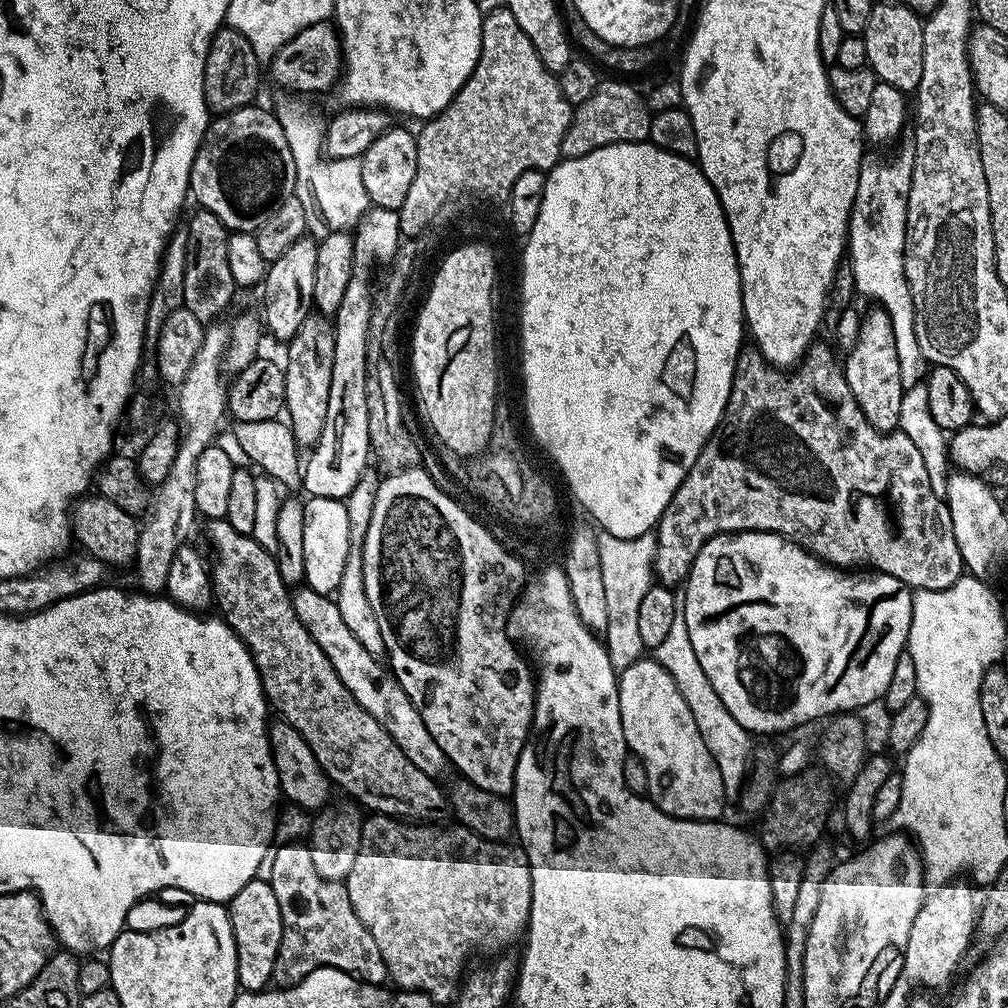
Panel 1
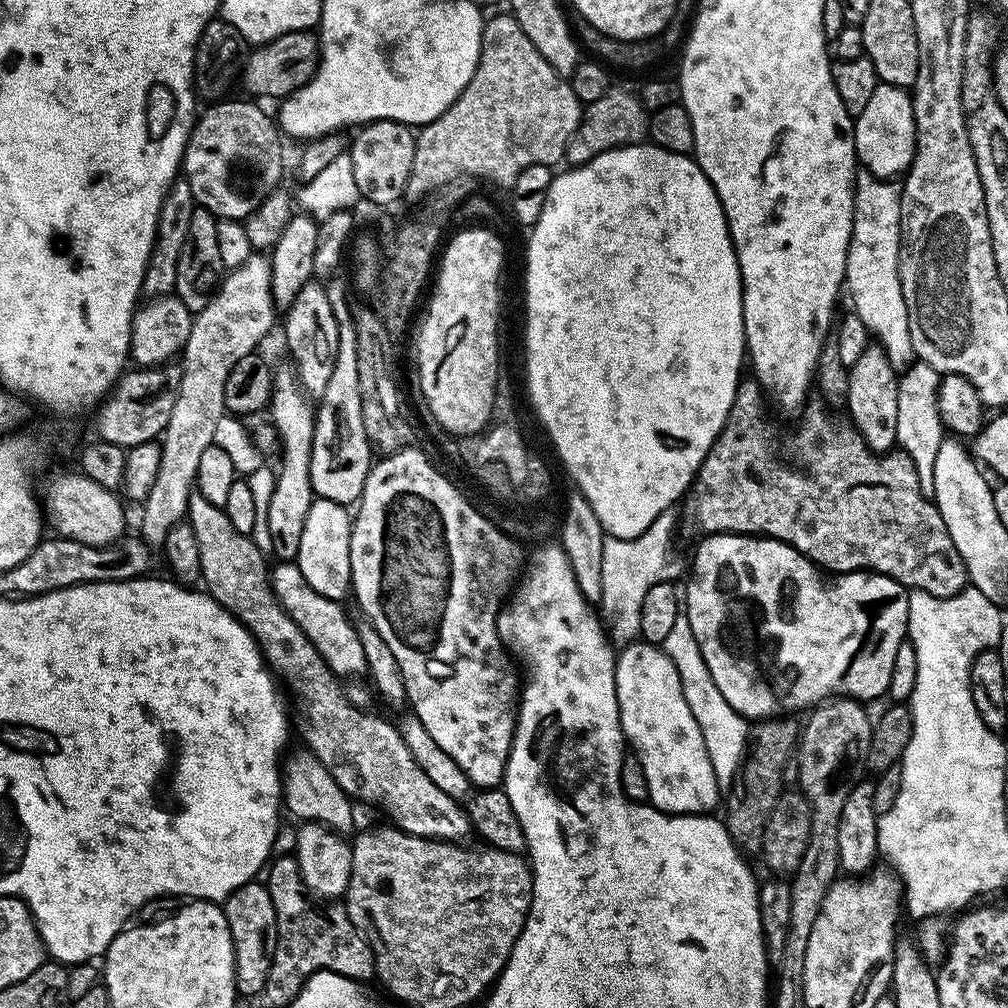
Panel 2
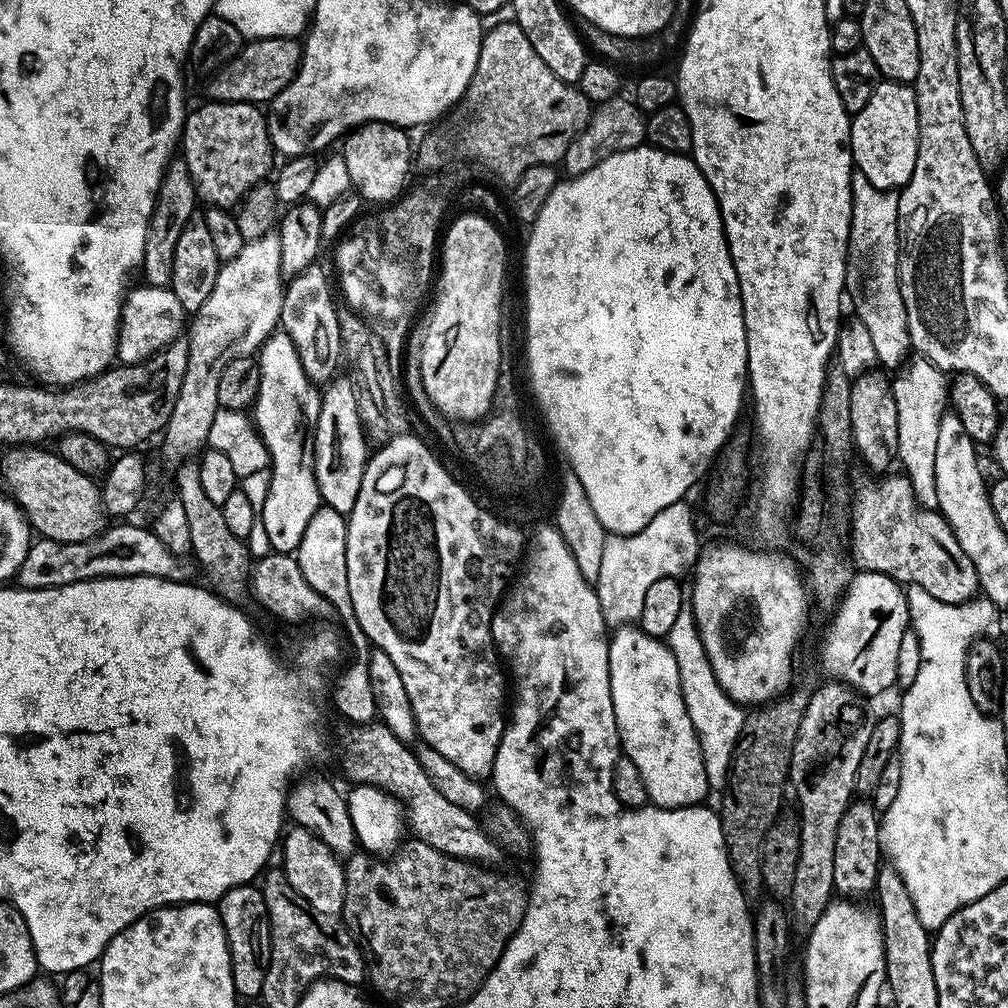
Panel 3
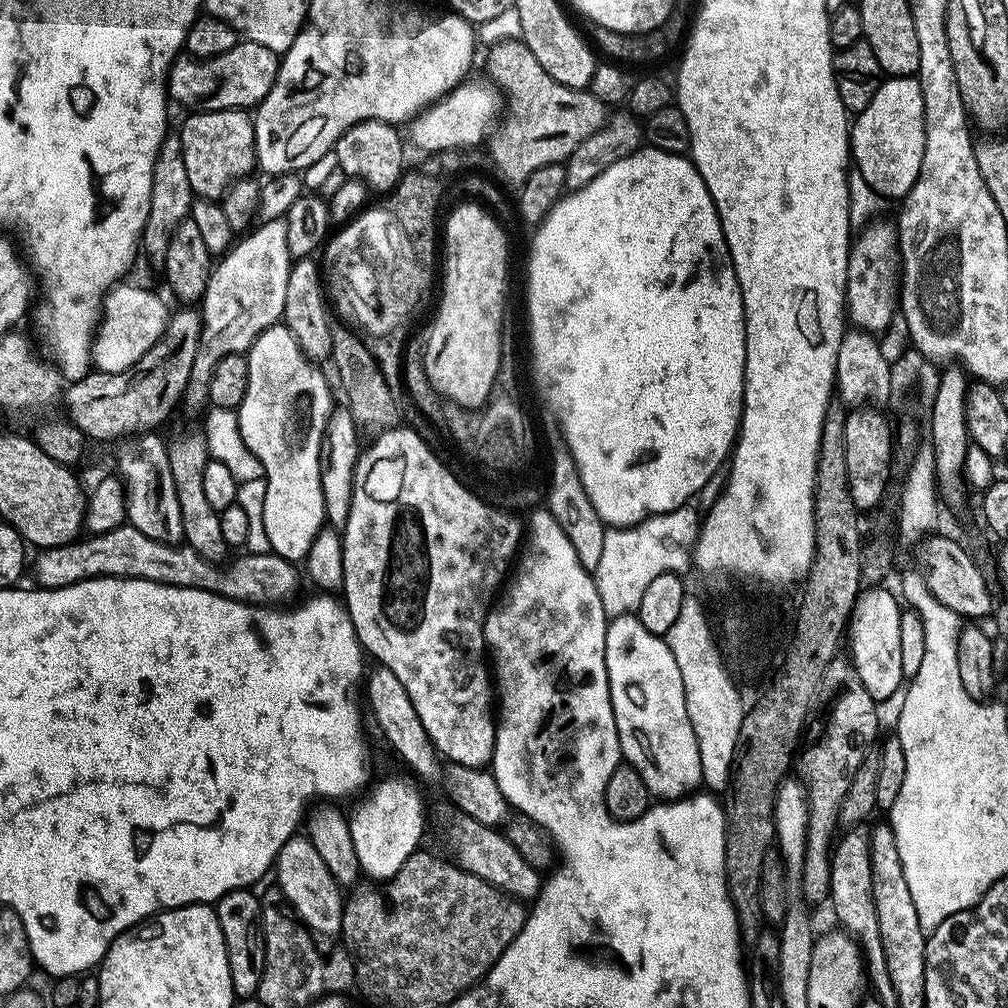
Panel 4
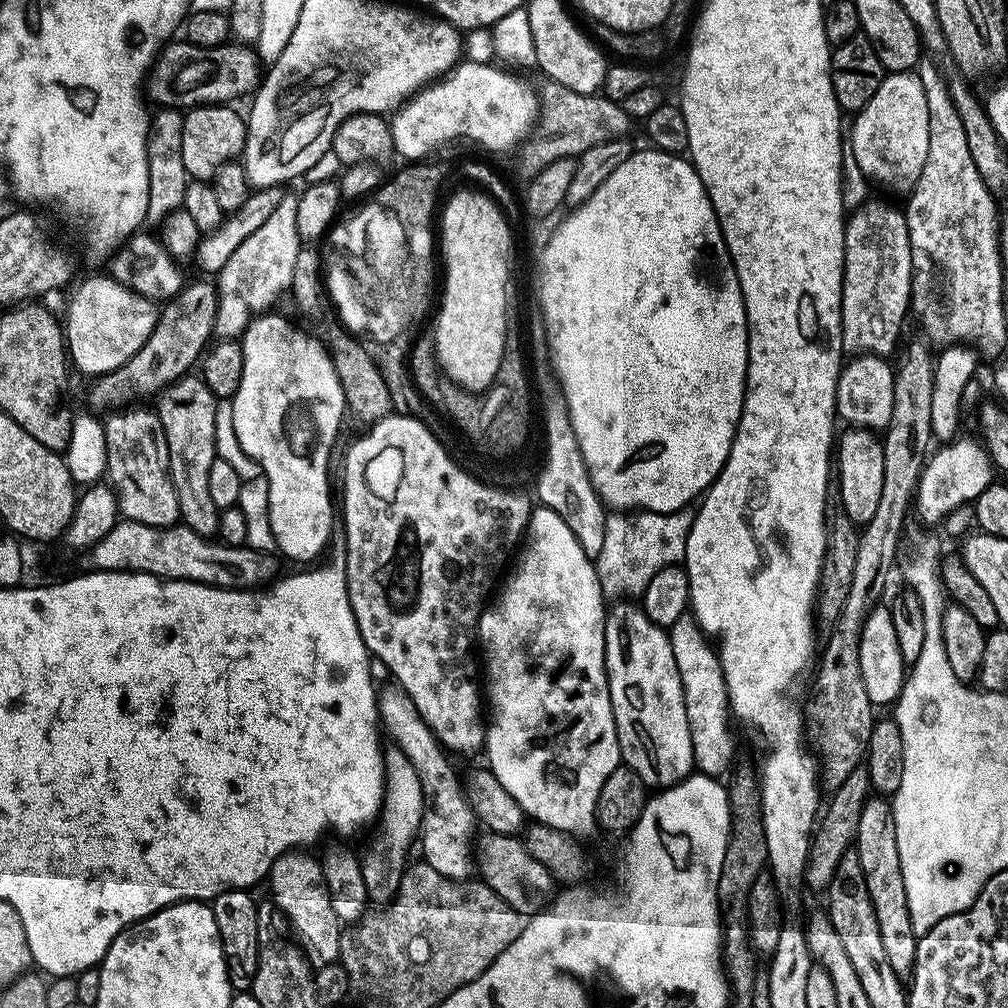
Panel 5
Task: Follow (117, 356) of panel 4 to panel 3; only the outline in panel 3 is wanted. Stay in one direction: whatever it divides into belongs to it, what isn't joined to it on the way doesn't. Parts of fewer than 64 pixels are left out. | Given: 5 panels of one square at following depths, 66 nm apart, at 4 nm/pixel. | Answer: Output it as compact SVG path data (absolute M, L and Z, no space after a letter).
M133 287L127 293L120 317L118 333L118 360L120 364L138 364L142 360L148 360L155 356L157 352L163 352L168 345L181 339L186 328L184 307L182 302L178 302L178 298L172 292L171 287L139 287L136 289Z

